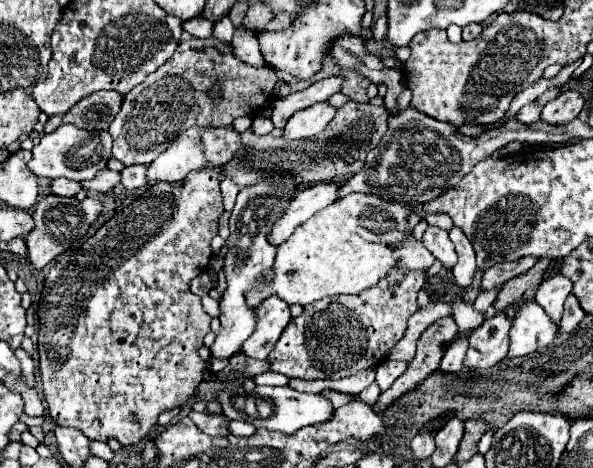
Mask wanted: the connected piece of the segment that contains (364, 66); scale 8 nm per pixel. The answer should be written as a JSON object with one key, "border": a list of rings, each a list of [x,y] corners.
{"border":[[[352,34],[338,36],[336,40],[332,40],[330,56],[338,62],[340,68],[356,70],[376,84],[384,82],[388,86],[388,92],[384,96],[384,100],[386,100],[384,106],[390,112],[396,112],[396,108],[394,108],[396,98],[404,90],[402,72],[396,72],[394,68],[384,68],[380,58],[368,52],[366,42],[360,36],[352,36]]]}

